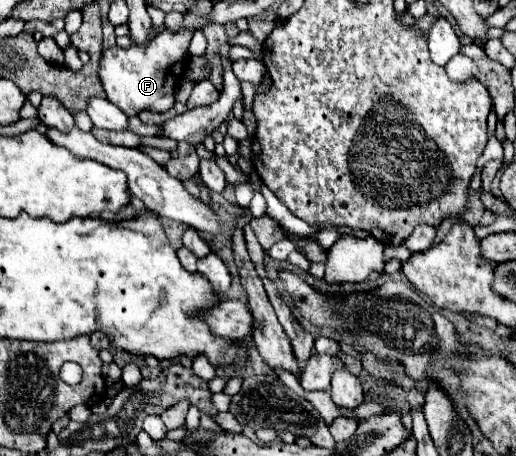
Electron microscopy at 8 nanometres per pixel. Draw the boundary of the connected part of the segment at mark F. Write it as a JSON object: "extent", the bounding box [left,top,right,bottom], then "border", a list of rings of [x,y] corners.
{"extent":[98,32,193,116],"border":[[[158,32],[146,46],[130,42],[130,48],[112,46],[102,52],[98,76],[106,98],[116,104],[126,116],[138,116],[142,110],[166,114],[174,106],[174,92],[188,62],[188,46],[193,32]]]}

